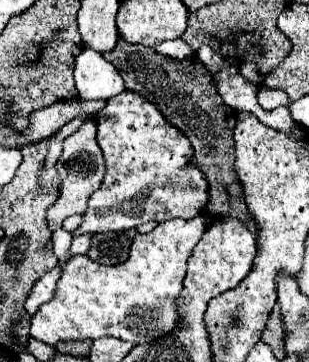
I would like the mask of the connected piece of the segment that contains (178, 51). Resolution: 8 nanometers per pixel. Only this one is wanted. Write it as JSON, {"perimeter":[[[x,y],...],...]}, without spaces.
{"perimeter":[[[181,39],[163,41],[163,43],[159,43],[155,49],[157,49],[157,53],[167,55],[167,57],[173,57],[173,59],[185,59],[187,55],[193,55],[193,53],[185,47],[185,43],[183,43]]]}

